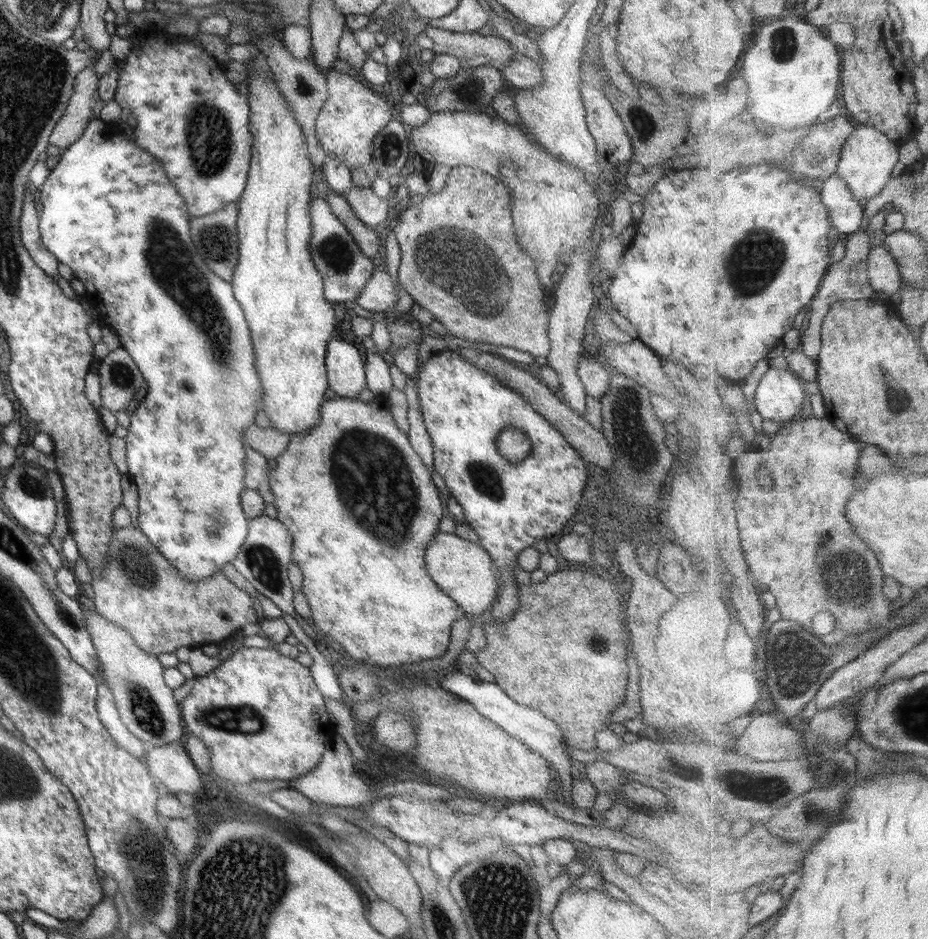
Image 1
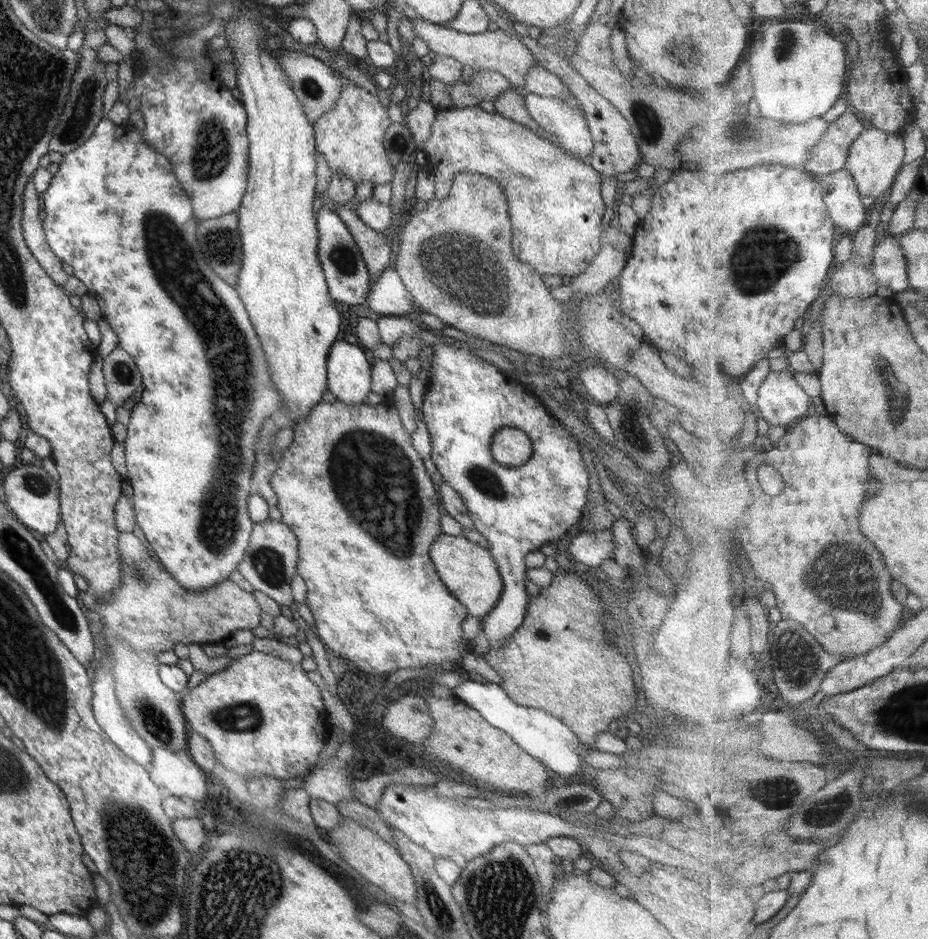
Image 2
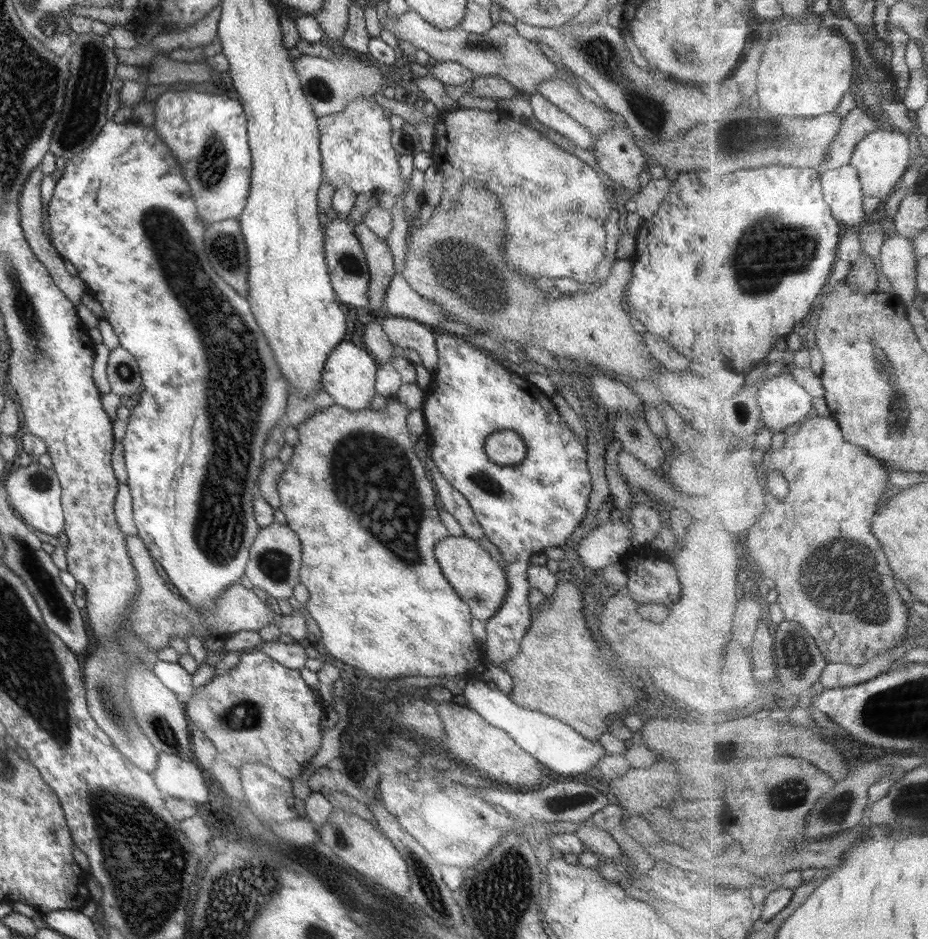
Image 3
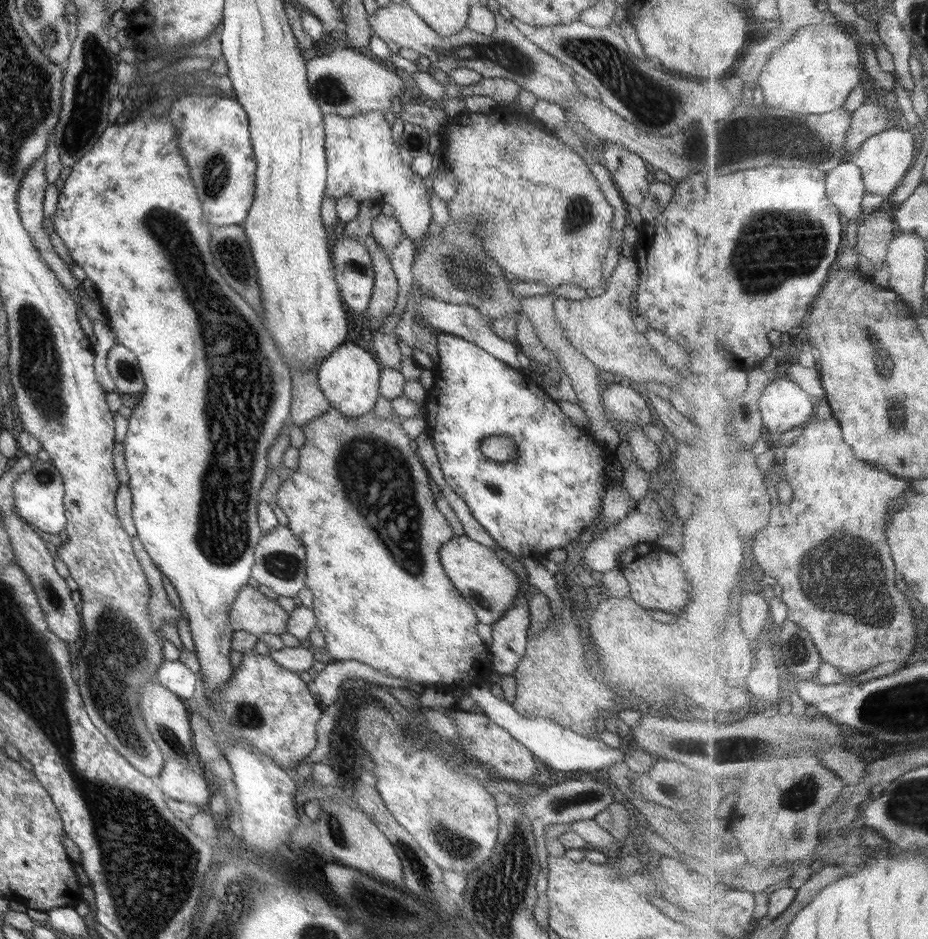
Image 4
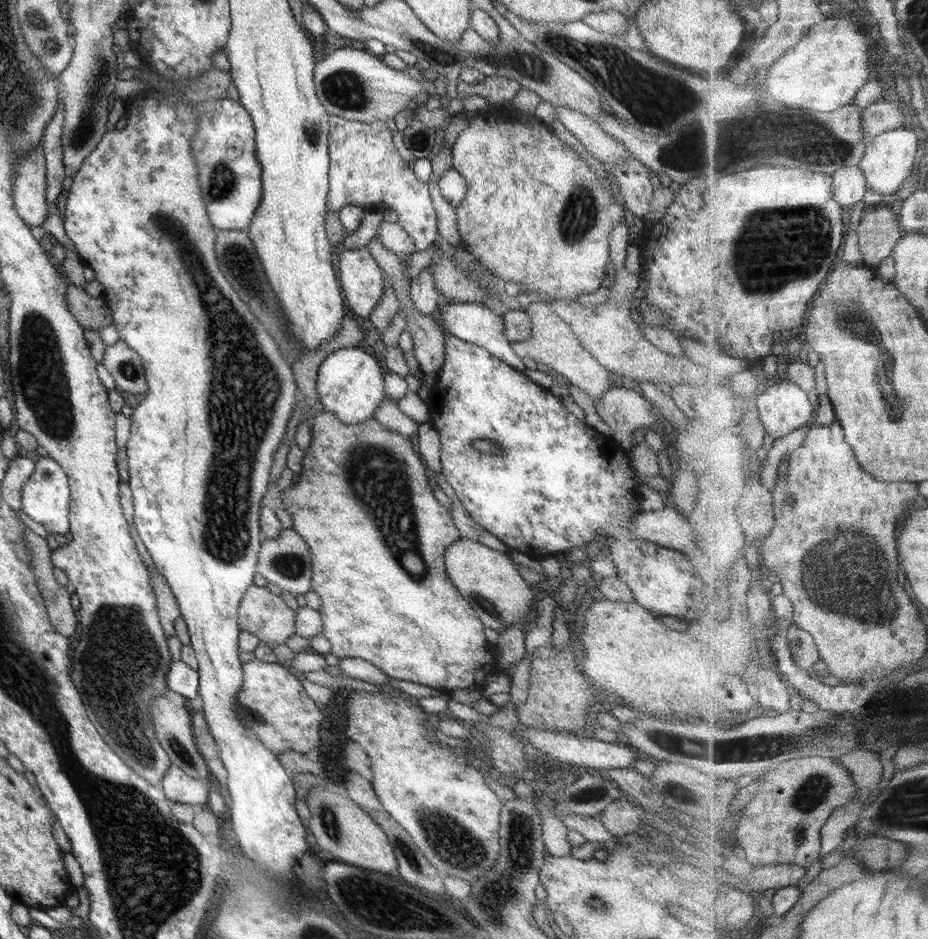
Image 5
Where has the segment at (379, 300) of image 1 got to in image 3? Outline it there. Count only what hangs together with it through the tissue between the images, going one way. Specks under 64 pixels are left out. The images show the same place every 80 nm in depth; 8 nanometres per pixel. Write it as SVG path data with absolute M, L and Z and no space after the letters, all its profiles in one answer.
M393 272L379 315L407 318L437 331L437 325L448 319L437 304L427 301L413 292L399 274Z

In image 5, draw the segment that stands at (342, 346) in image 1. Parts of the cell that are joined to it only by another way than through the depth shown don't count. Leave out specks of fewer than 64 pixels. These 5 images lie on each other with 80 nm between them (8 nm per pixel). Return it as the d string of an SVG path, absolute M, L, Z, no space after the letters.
M358 346L335 350L323 359L316 372L318 403L323 411L332 412L343 424L359 424L372 418L377 406L383 402L383 376L379 362Z

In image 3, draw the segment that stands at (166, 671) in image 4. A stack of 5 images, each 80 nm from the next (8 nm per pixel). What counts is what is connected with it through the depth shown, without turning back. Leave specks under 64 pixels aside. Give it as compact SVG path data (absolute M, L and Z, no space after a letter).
M157 659L150 671L165 688L174 692L180 699L188 698L194 692L195 688L191 685L191 675L187 674L177 662L171 663Z

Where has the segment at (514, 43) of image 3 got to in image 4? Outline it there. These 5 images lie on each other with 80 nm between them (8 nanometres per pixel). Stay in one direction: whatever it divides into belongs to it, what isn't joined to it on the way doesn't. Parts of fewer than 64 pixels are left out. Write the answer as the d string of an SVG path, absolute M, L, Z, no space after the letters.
M390 2L385 7L377 7L373 14L368 14L368 25L371 34L375 34L377 38L384 43L393 42L395 46L413 50L419 56L425 56L429 60L432 68L439 68L441 72L450 72L456 68L467 68L474 70L480 74L483 79L486 78L504 78L511 80L520 86L521 89L534 94L539 103L560 105L566 100L572 100L574 96L582 93L575 85L575 81L571 76L568 67L557 62L553 57L548 56L541 51L531 41L527 40L511 23L495 11L488 11L493 15L495 21L495 30L489 36L479 34L469 30L466 26L453 36L439 36L434 30L431 30L425 22L416 15L414 10L409 8L405 2L400 4Z

